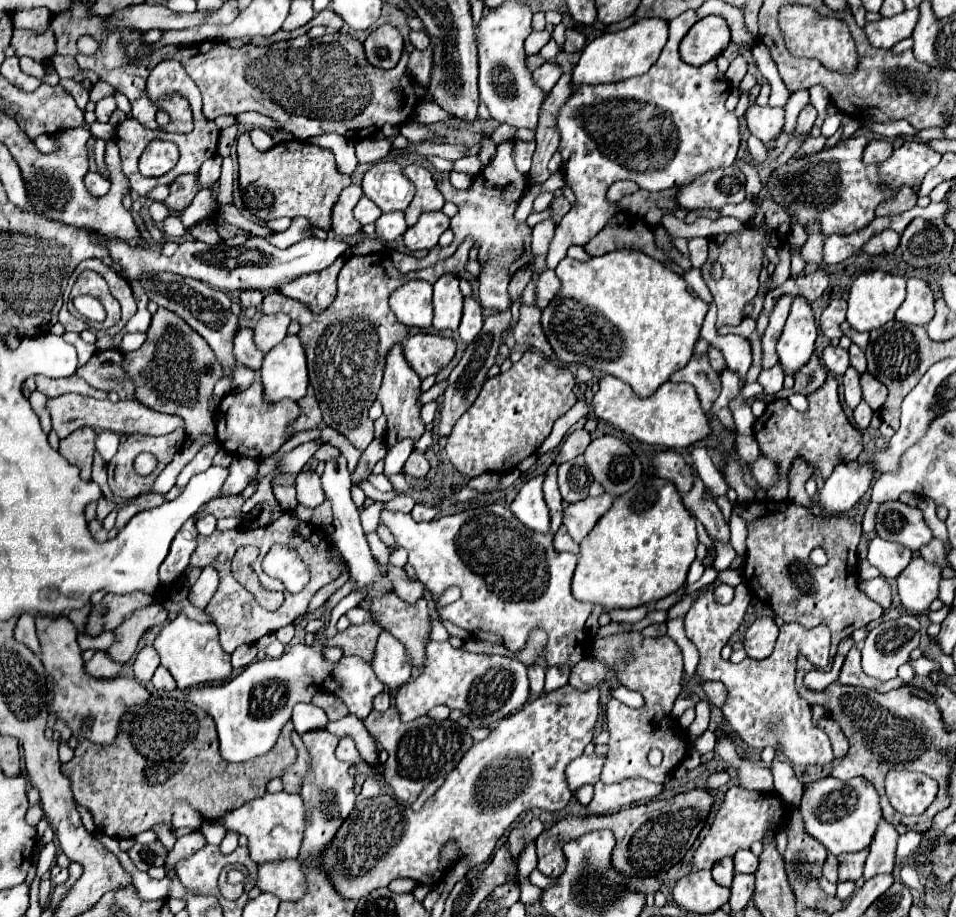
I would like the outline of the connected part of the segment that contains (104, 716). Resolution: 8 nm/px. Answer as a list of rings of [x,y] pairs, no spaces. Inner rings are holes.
[[[36,616],[36,630],[40,640],[40,658],[48,672],[48,676],[54,680],[54,704],[52,710],[58,718],[66,720],[74,732],[76,738],[88,738],[96,744],[110,744],[116,738],[116,730],[120,724],[120,718],[124,716],[124,710],[128,706],[134,706],[136,702],[142,702],[150,696],[150,692],[136,680],[128,678],[114,678],[114,680],[98,680],[90,676],[84,670],[82,650],[76,642],[78,630],[68,620],[68,616],[60,618],[44,618]],[[86,716],[94,718],[94,724],[90,730],[82,728],[82,720]]]

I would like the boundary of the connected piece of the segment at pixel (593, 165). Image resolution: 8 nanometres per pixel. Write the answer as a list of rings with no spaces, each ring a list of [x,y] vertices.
[[[686,10],[668,22],[668,44],[648,74],[612,84],[580,86],[560,108],[558,152],[566,162],[562,172],[570,180],[578,204],[556,226],[546,258],[548,268],[558,266],[568,246],[588,244],[616,218],[620,206],[606,198],[614,182],[634,180],[644,190],[660,192],[674,188],[670,184],[686,186],[710,170],[732,166],[736,160],[738,118],[724,108],[730,82],[718,72],[716,60],[690,66],[678,54],[678,44],[694,22],[698,22],[696,10]]]

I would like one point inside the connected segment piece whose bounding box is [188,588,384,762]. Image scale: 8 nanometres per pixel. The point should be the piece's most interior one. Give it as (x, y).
(249, 711)

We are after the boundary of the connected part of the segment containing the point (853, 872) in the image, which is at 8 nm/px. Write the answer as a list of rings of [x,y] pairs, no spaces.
[[[860,850],[860,852],[854,852],[854,854],[840,854],[838,856],[838,862],[840,862],[840,880],[858,880],[862,876],[862,868],[864,868],[864,862],[866,862],[866,856],[868,856],[868,850]]]

